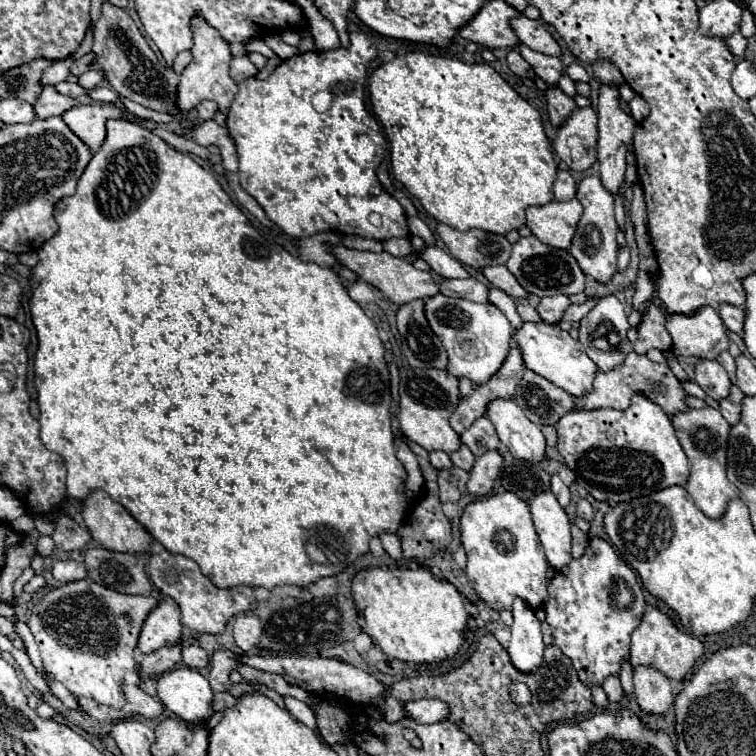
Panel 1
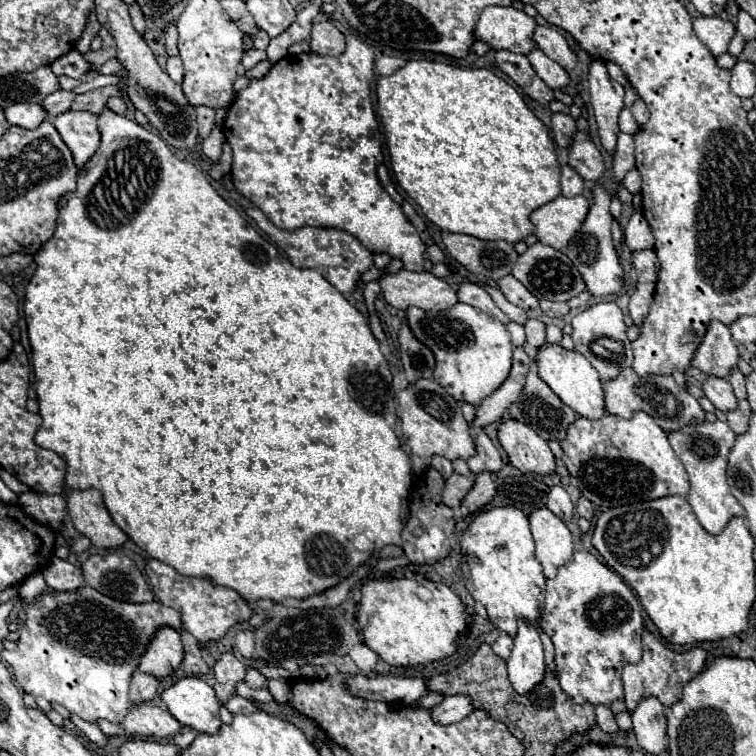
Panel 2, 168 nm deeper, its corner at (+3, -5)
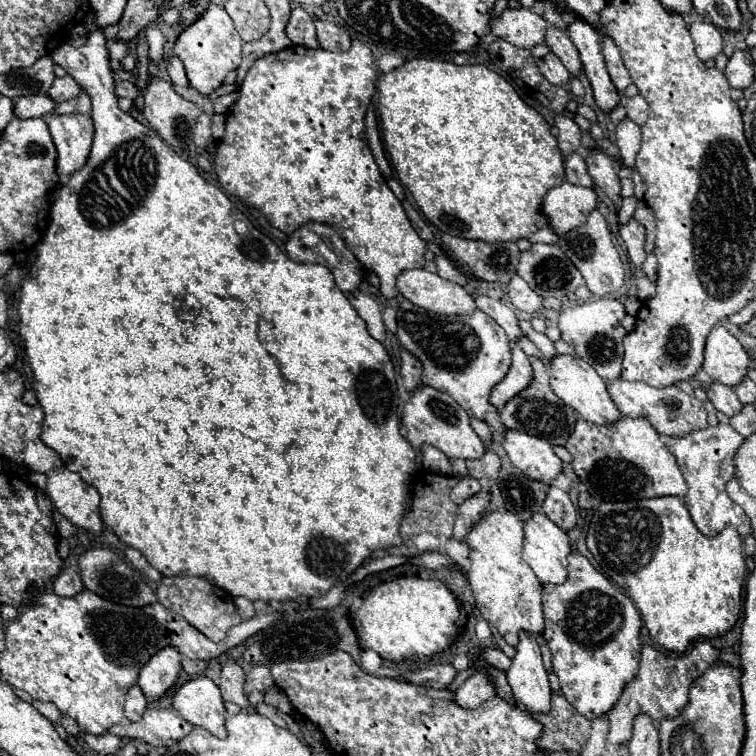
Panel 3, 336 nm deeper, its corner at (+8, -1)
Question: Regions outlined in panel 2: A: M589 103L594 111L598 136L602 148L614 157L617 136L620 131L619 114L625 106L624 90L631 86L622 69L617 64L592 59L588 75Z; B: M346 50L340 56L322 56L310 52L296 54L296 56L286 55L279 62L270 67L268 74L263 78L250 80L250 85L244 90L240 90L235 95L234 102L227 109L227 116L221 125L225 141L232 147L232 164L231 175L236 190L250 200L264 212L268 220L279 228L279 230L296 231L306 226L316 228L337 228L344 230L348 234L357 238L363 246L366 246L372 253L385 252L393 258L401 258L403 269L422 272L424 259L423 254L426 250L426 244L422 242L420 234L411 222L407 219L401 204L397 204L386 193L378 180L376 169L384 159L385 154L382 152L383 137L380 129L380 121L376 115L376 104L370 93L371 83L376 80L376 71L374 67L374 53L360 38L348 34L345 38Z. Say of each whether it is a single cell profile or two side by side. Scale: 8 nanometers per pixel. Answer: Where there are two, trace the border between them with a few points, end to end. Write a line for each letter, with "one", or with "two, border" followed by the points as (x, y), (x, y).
A: two, border (607, 62), (605, 66), (609, 76), (625, 88)
B: one

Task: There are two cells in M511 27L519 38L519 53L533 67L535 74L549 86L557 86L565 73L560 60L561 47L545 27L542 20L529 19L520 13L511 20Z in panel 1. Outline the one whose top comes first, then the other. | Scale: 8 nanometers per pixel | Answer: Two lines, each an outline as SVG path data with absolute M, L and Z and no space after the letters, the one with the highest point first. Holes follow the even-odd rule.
M520 13L511 20L511 27L519 38L520 44L539 51L545 55L561 57L561 47L553 35L545 27L542 20L529 19L524 13Z
M519 44L518 50L529 65L533 67L537 76L549 86L557 86L559 79L565 73L565 66L560 57L539 53L539 51L534 51L524 44Z

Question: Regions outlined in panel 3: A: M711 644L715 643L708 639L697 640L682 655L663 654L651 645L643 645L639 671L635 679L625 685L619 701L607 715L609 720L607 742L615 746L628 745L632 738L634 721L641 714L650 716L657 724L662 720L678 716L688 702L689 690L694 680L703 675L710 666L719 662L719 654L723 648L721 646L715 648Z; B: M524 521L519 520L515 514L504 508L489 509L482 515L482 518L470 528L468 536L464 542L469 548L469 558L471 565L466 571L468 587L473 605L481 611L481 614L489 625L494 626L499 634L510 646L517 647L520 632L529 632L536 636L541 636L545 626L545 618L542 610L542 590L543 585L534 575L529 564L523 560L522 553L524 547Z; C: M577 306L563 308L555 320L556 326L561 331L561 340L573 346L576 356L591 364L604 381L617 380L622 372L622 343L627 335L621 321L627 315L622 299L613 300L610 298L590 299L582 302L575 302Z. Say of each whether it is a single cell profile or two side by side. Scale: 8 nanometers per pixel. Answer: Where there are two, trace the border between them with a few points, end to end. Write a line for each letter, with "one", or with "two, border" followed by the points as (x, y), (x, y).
A: one
B: one
C: one

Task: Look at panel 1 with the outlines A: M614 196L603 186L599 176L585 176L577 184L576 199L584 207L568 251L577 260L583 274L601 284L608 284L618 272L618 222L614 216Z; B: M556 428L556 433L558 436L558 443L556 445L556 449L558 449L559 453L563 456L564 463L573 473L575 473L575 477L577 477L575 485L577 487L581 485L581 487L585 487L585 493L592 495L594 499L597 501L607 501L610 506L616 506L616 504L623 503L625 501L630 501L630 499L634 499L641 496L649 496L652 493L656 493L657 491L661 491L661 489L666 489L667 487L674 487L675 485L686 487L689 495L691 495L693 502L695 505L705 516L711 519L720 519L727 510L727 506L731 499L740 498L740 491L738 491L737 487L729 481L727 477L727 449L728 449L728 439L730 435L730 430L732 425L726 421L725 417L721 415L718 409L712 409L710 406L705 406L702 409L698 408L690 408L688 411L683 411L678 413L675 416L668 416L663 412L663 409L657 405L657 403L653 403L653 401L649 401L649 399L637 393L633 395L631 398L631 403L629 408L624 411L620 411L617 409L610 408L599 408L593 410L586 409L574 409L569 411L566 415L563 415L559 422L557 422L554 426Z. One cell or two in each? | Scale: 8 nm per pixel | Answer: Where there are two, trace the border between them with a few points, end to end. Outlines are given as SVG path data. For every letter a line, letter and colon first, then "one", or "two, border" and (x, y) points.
A: one
B: two, border (671, 417), (669, 419), (674, 428), (676, 439), (689, 463), (689, 475), (686, 486)

